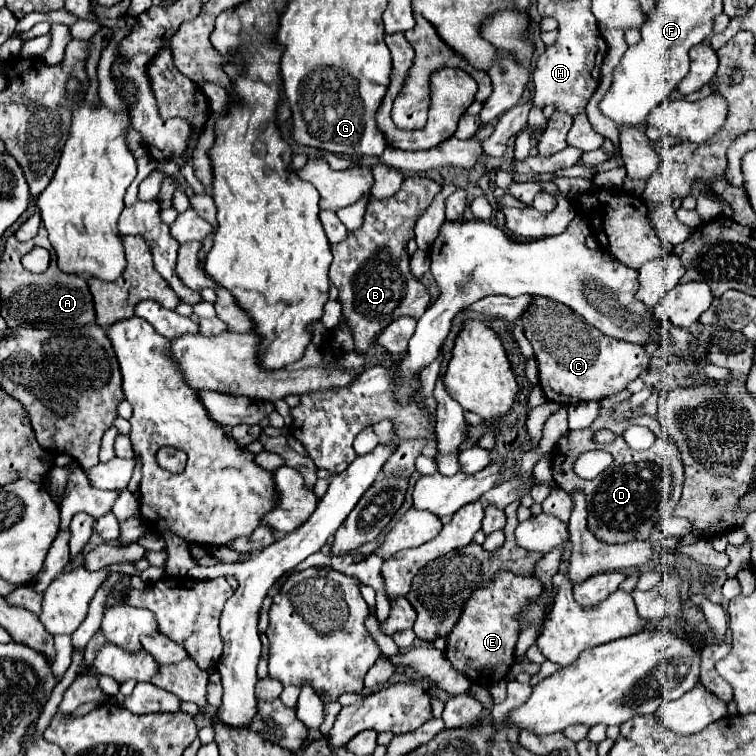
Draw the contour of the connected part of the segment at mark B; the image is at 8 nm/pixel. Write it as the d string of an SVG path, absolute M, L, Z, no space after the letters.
M406 177L400 191L390 199L370 199L364 215L364 223L358 231L348 233L342 243L332 245L334 261L330 265L330 283L340 291L340 301L350 327L358 335L358 349L366 351L370 339L378 335L388 323L402 315L420 319L426 311L430 295L426 287L410 273L406 243L414 237L414 225L418 217L428 209L432 199L442 187L426 177Z

